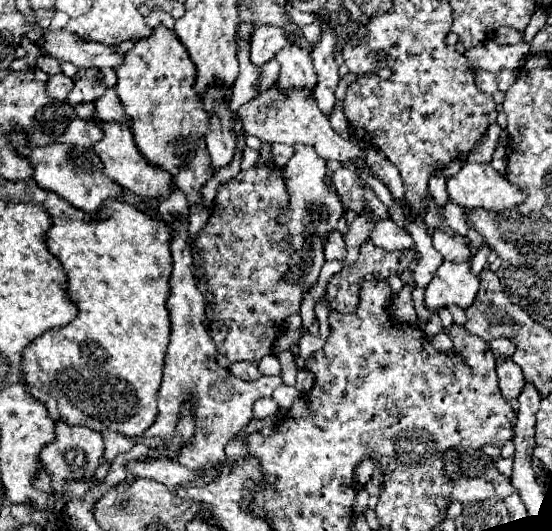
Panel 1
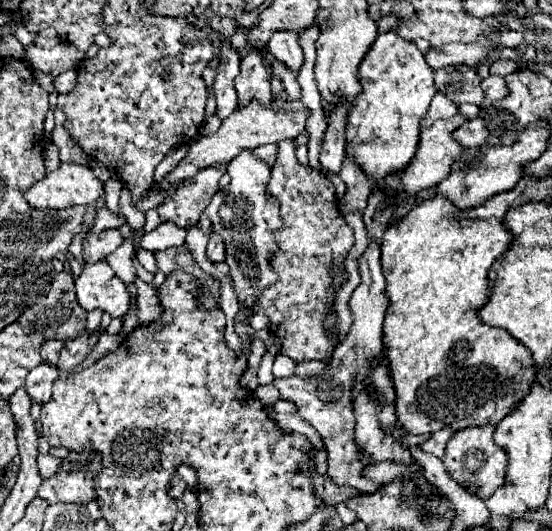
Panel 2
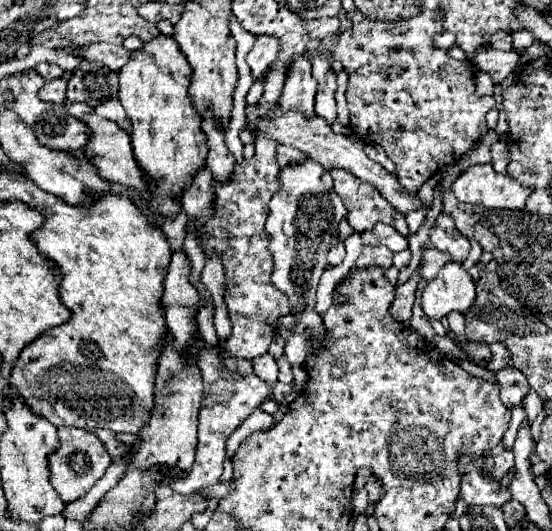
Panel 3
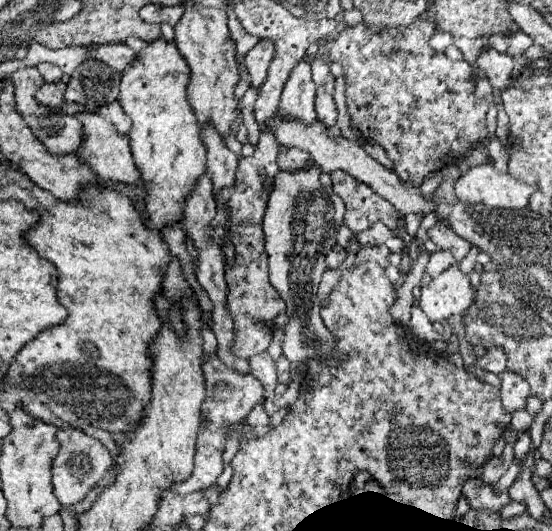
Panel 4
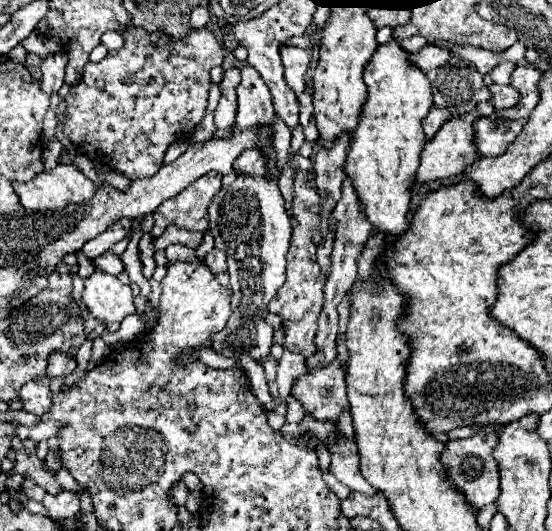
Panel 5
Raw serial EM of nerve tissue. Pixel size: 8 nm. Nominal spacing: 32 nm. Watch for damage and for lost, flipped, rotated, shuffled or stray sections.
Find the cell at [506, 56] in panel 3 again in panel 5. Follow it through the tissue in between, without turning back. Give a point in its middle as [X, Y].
[52, 70]

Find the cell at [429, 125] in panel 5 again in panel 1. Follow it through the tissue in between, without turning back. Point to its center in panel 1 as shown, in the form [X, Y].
[109, 108]

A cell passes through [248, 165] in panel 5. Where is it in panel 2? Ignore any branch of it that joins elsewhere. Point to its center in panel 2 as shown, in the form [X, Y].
[266, 154]

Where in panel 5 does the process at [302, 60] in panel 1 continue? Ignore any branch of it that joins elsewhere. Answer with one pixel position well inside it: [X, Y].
[254, 110]

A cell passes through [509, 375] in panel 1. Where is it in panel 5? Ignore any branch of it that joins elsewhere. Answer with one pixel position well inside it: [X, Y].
[34, 397]

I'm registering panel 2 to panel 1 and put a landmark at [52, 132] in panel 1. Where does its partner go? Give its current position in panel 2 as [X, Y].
[499, 132]

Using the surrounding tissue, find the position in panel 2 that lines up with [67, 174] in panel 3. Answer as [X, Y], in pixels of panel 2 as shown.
[484, 174]

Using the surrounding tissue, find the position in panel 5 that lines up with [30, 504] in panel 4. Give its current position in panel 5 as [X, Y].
[521, 504]

